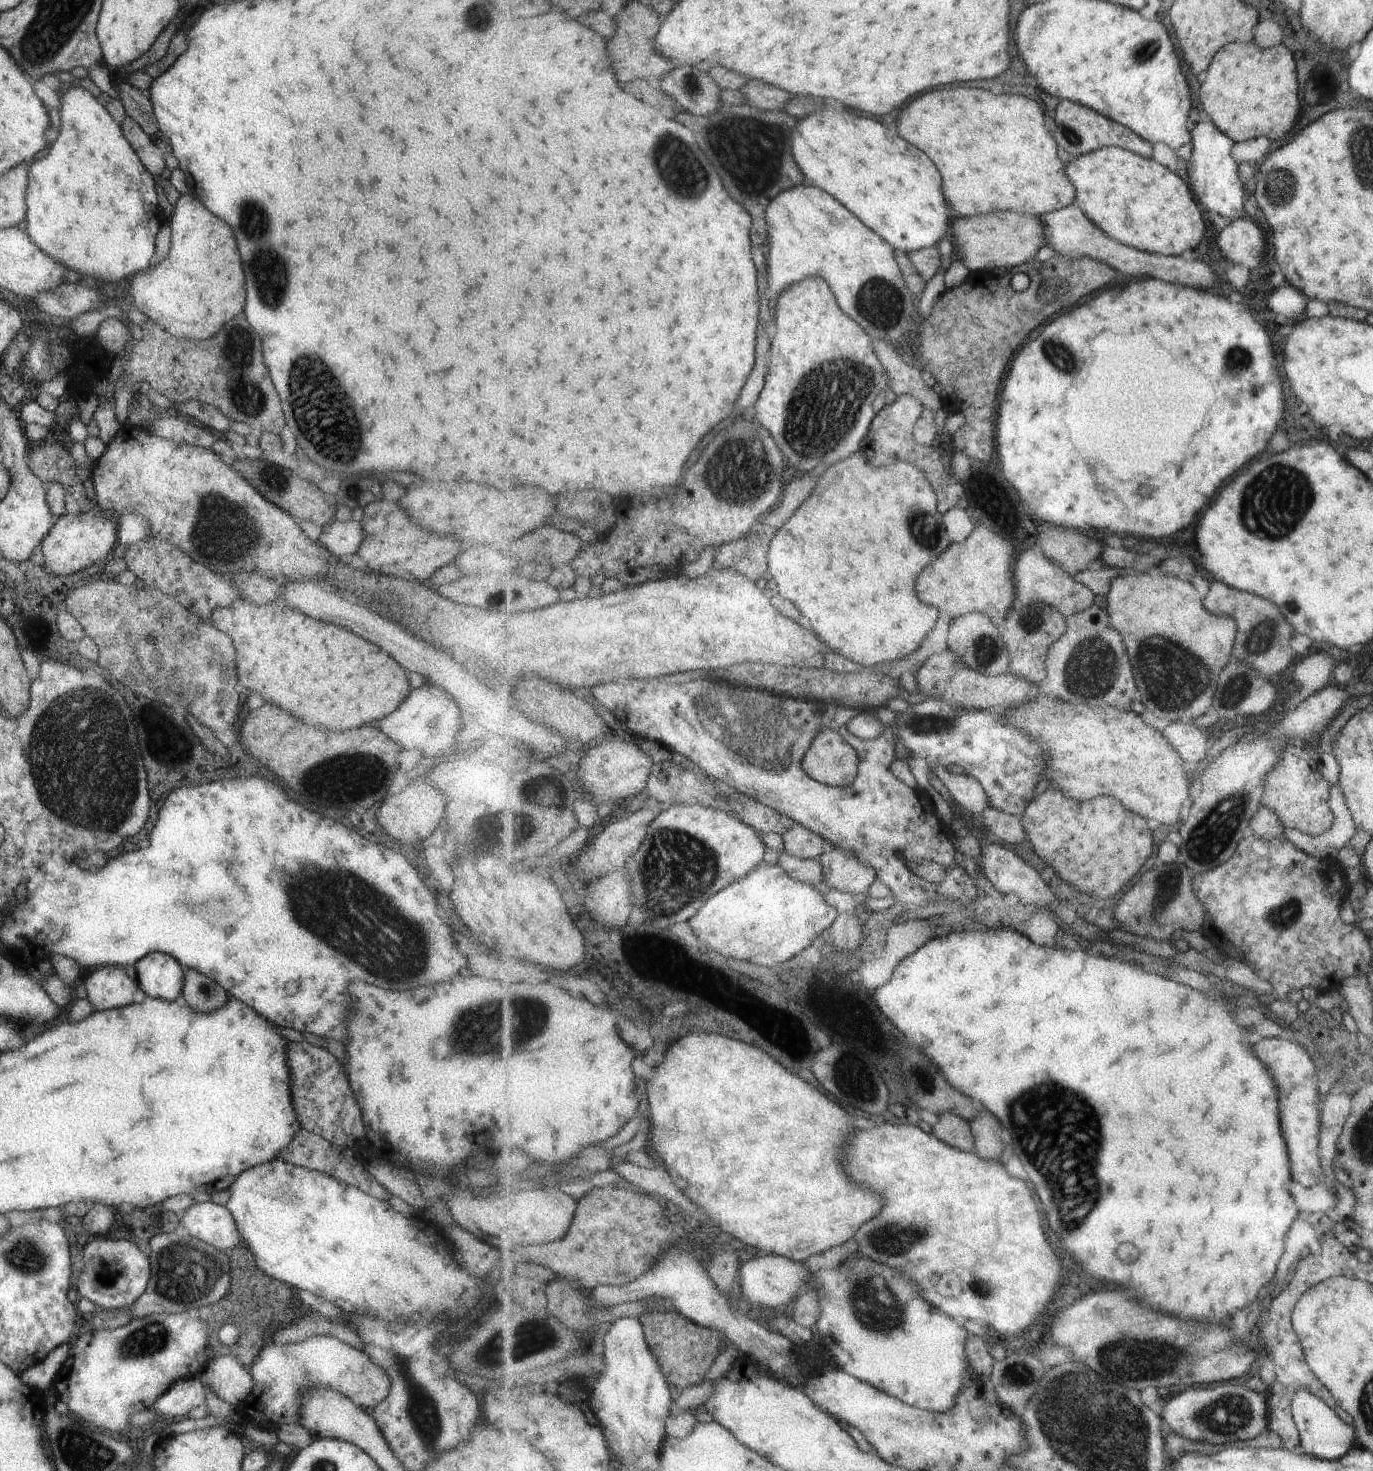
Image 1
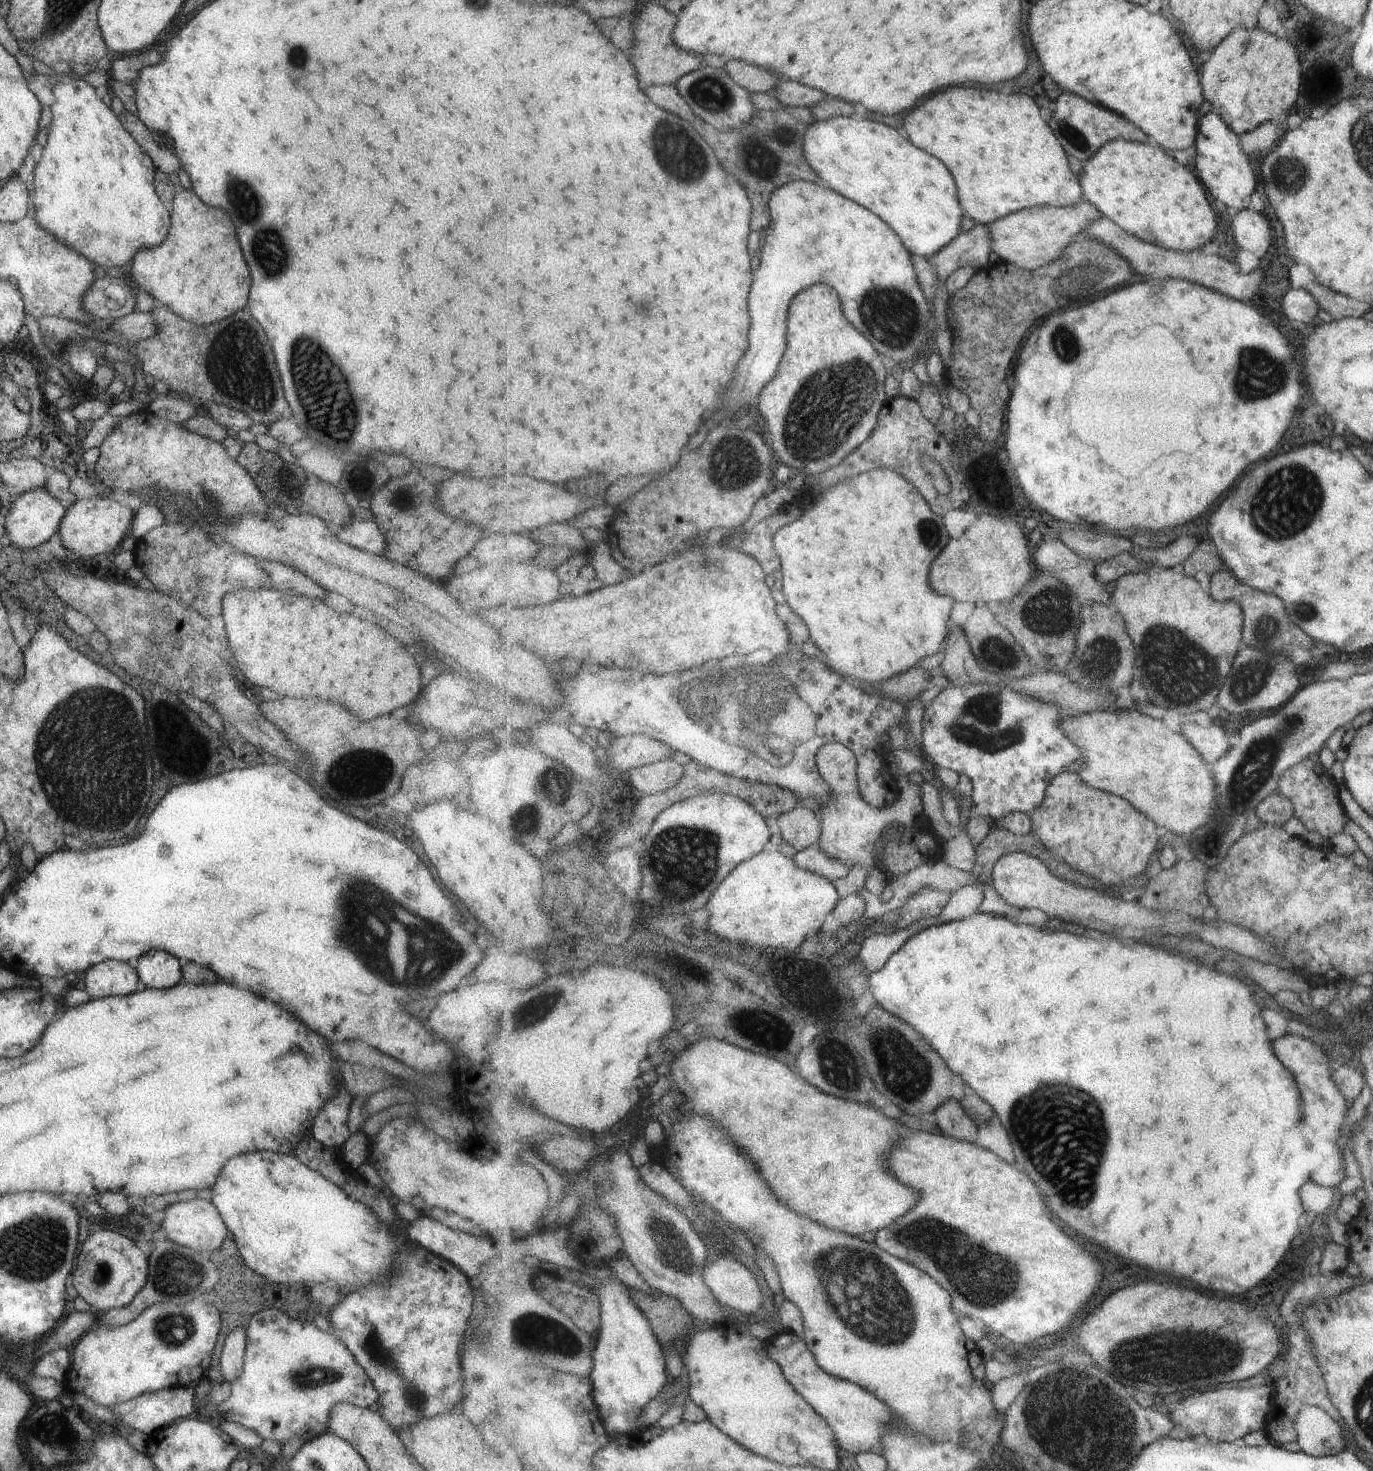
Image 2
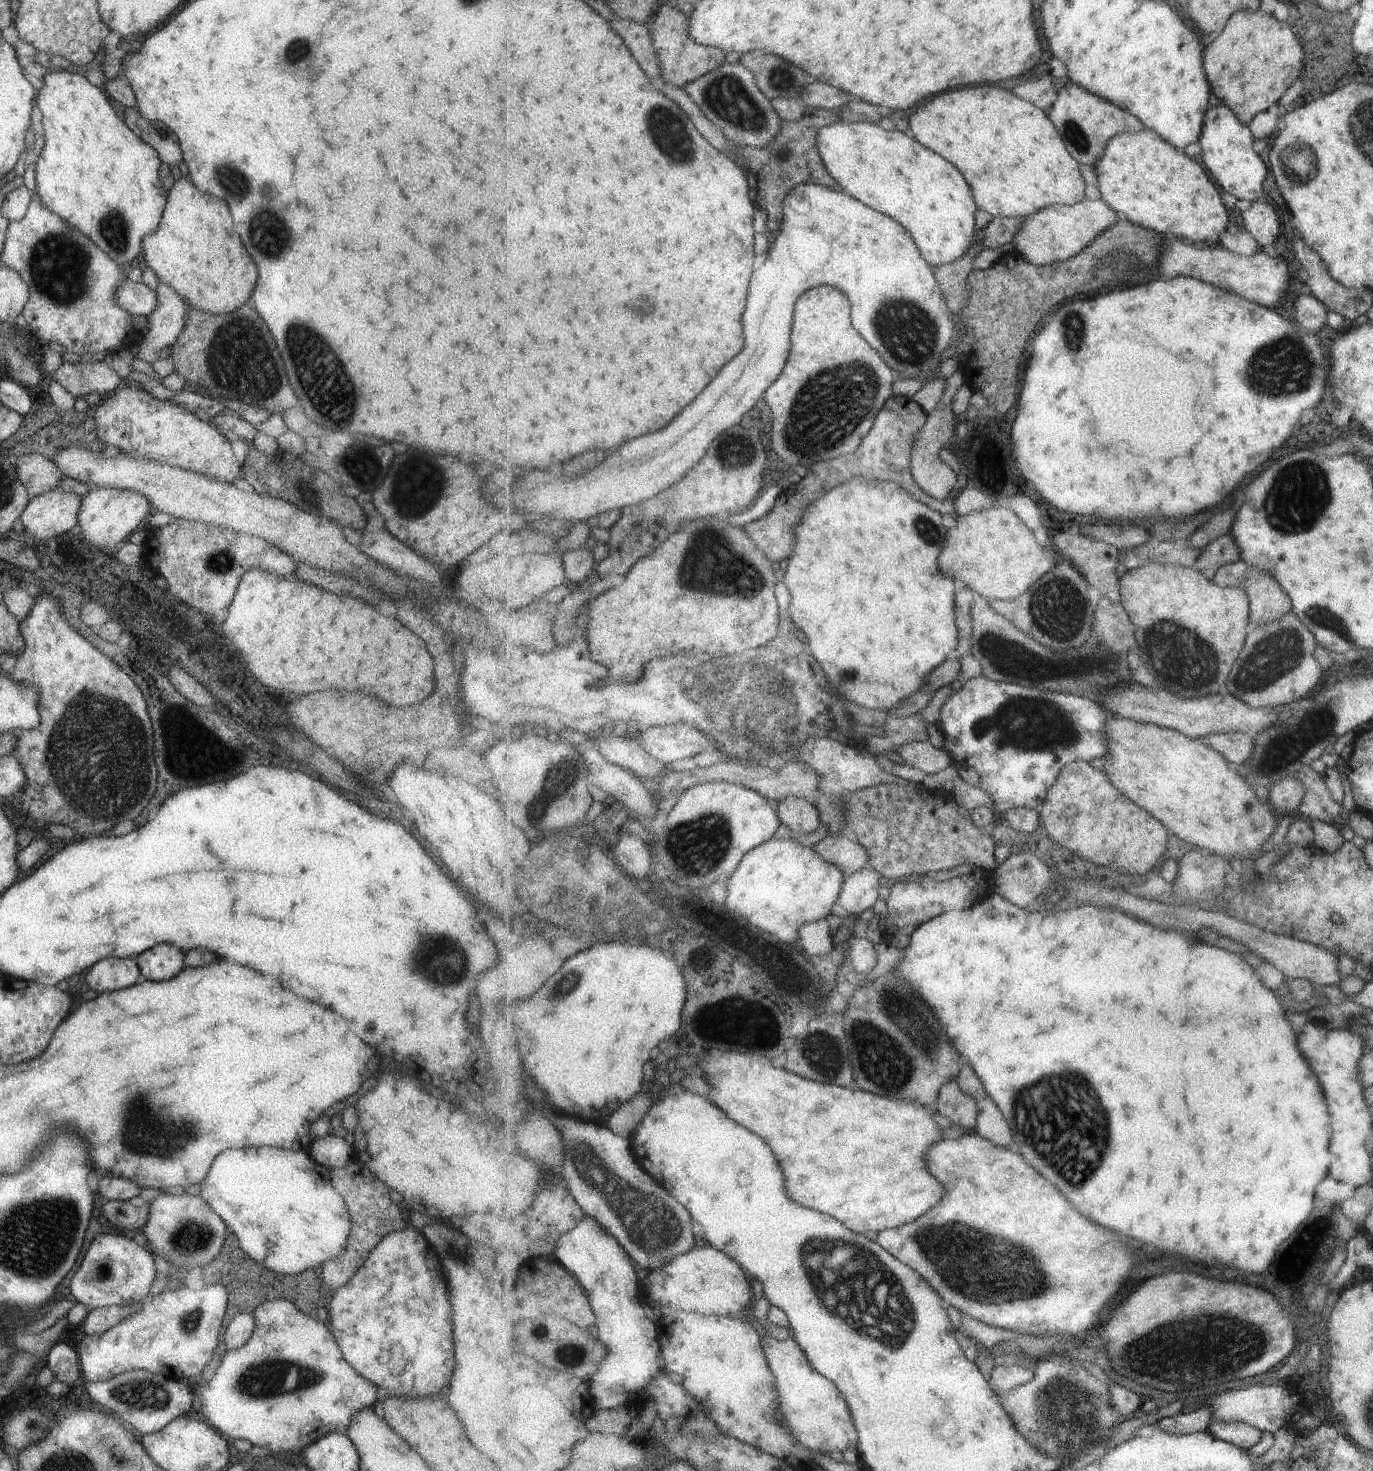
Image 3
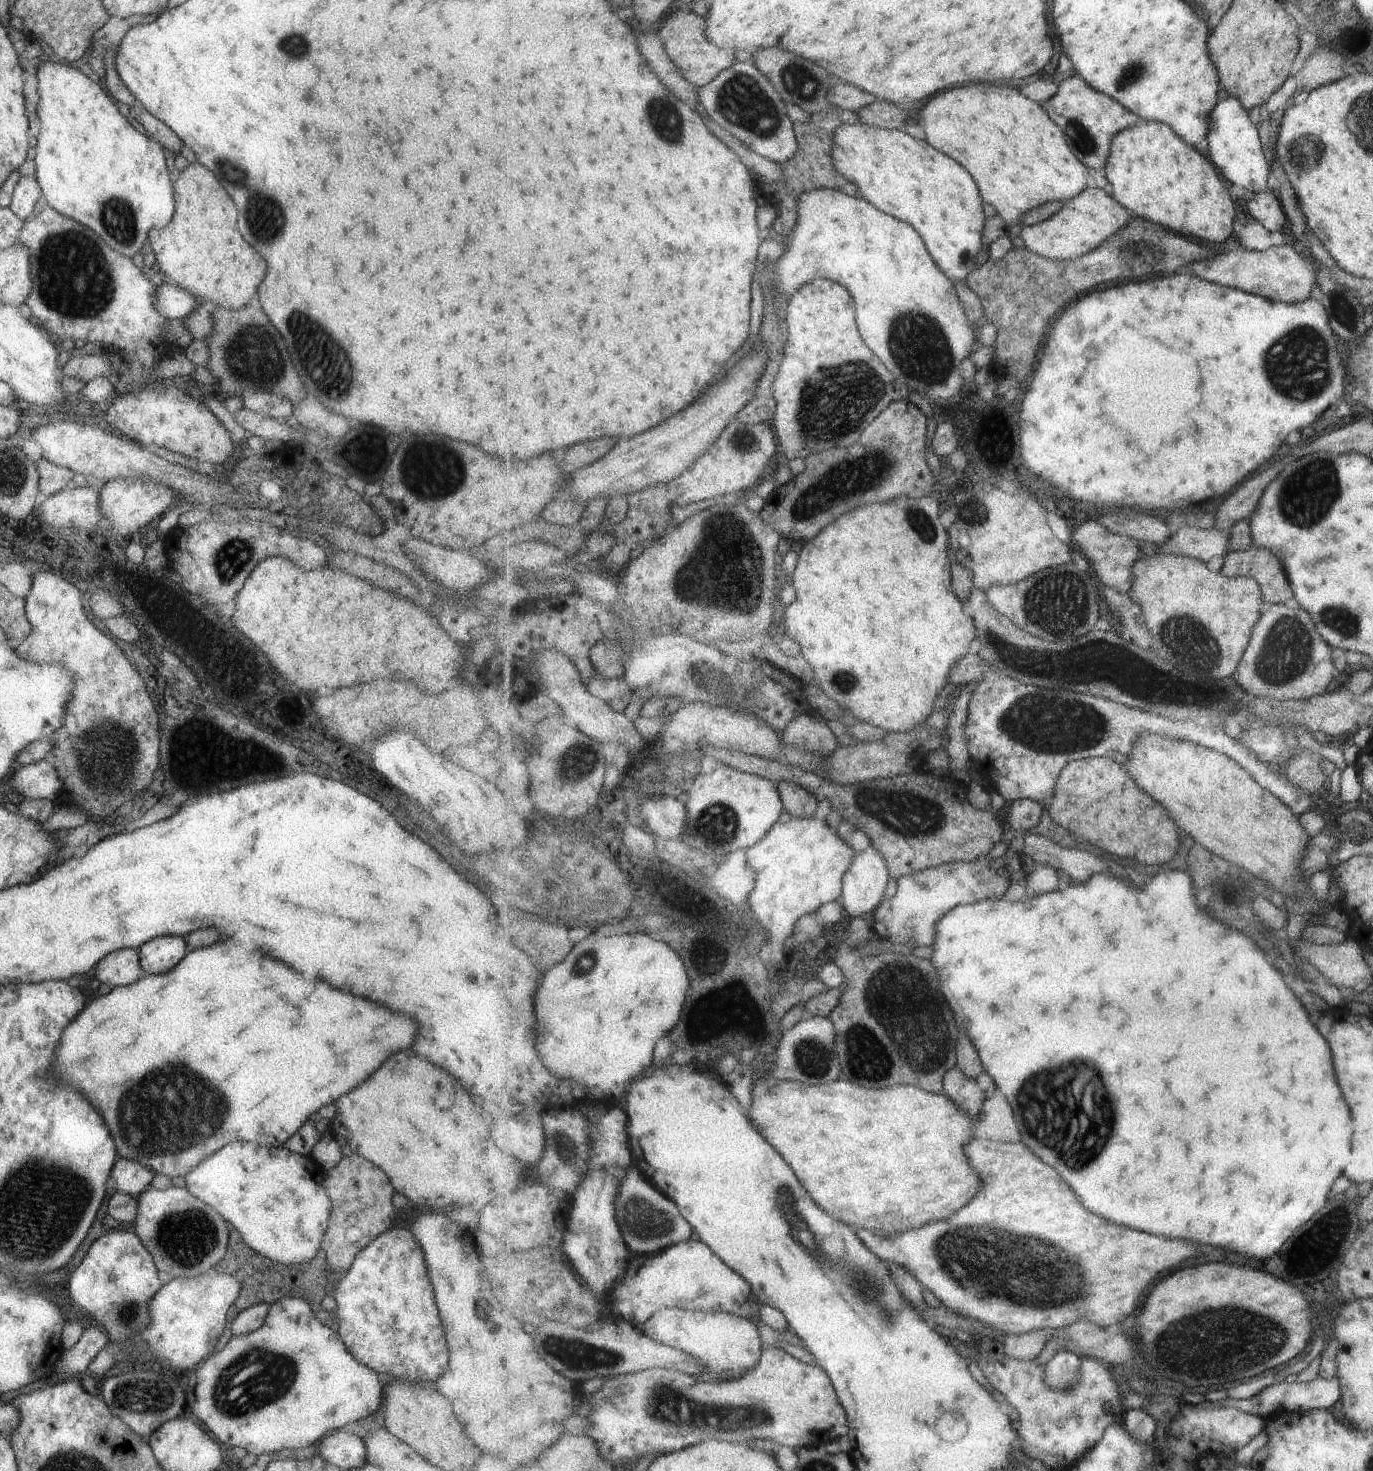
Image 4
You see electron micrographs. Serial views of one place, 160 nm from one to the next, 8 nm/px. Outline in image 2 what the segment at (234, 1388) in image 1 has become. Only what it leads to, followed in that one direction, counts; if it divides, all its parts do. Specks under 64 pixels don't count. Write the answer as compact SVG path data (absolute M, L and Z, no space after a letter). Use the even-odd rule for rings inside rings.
M242 1327L234 1328L225 1338L221 1357L219 1358L219 1366L221 1367L223 1379L229 1383L233 1382L241 1374L245 1346L246 1330Z

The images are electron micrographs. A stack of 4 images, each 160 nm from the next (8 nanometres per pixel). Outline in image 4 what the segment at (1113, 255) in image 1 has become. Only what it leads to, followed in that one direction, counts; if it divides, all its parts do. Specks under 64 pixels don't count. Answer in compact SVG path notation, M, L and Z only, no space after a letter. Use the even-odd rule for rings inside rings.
M1235 244L1221 246L1219 252L1210 259L1197 261L1191 270L1215 284L1239 289L1254 295L1292 305L1309 298L1310 286L1316 282L1316 268L1312 258L1305 253L1297 254L1291 245L1269 247L1264 251L1250 251Z

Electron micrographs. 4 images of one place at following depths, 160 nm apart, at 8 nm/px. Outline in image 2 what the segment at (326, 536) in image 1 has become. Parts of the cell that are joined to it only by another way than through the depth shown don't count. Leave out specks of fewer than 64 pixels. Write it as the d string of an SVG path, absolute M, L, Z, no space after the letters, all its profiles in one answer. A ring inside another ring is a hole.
M373 519L352 520L334 536L338 541L371 554L384 553L384 540Z

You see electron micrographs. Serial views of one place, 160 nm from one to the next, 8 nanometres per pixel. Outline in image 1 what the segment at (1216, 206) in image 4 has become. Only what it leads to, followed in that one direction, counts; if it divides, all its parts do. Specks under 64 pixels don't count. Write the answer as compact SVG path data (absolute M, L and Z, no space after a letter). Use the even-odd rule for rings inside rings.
M1121 147L1076 156L1066 172L1077 191L1076 203L1100 229L1126 246L1167 257L1195 251L1205 238L1205 220L1195 194L1175 172Z

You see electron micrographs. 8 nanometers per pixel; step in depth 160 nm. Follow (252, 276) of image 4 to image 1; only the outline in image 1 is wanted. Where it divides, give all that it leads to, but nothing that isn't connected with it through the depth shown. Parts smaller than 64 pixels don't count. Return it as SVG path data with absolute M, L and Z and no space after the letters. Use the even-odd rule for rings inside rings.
M192 193L181 194L177 198L168 224L171 230L171 248L167 250L165 260L161 258L161 262L152 267L152 272L135 272L129 282L128 295L139 312L143 312L146 318L155 320L169 334L205 340L216 334L227 320L242 312L245 304L245 274L235 248L233 232L223 220L217 220L217 216L207 212Z

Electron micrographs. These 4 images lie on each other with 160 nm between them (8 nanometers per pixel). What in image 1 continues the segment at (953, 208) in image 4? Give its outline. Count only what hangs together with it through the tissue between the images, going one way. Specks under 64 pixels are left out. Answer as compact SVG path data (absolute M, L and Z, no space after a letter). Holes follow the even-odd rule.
M839 110L817 111L810 117L798 119L793 127L793 152L800 169L817 187L837 196L859 220L865 220L881 238L896 250L909 253L933 248L942 238L949 237L951 220L955 213L945 194L943 178L933 160L919 148L893 134L881 122L861 118L853 112Z

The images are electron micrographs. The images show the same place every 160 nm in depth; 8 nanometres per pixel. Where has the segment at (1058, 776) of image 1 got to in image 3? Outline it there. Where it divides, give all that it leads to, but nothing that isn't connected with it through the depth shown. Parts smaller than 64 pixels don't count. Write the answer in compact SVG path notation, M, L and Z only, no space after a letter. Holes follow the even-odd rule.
M1117 716L1109 717L1104 728L1108 739L1108 754L1102 770L1115 786L1119 786L1121 792L1125 792L1133 802L1137 802L1153 816L1157 816L1157 820L1165 824L1177 838L1228 860L1233 857L1242 859L1259 848L1263 850L1275 836L1280 815L1268 801L1267 794L1249 786L1237 766L1233 766L1202 739L1194 739L1178 730L1153 723Z

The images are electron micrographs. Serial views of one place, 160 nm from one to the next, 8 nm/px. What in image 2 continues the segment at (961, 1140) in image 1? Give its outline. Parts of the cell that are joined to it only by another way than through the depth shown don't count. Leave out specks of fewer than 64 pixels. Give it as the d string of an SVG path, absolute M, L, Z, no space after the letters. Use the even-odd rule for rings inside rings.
M949 1098L946 1102L943 1102L937 1108L934 1119L935 1129L938 1132L958 1140L977 1143L977 1122L967 1115L959 1100Z

